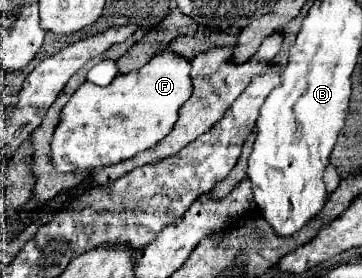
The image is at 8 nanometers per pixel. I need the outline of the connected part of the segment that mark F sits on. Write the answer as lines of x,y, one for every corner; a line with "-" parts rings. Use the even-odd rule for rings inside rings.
160,52
140,70
118,74
108,86
84,82
62,108
60,124
52,136
50,160
58,172
74,168
90,170
118,164
152,148
170,134
180,106
190,98
190,60
174,52

